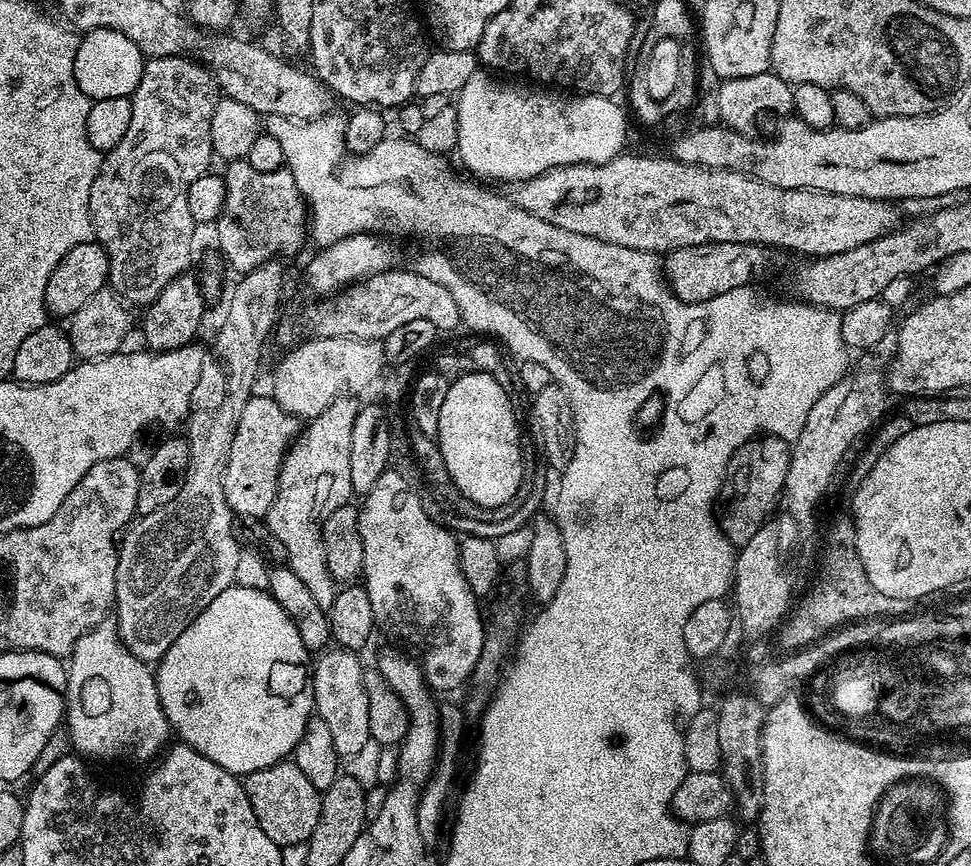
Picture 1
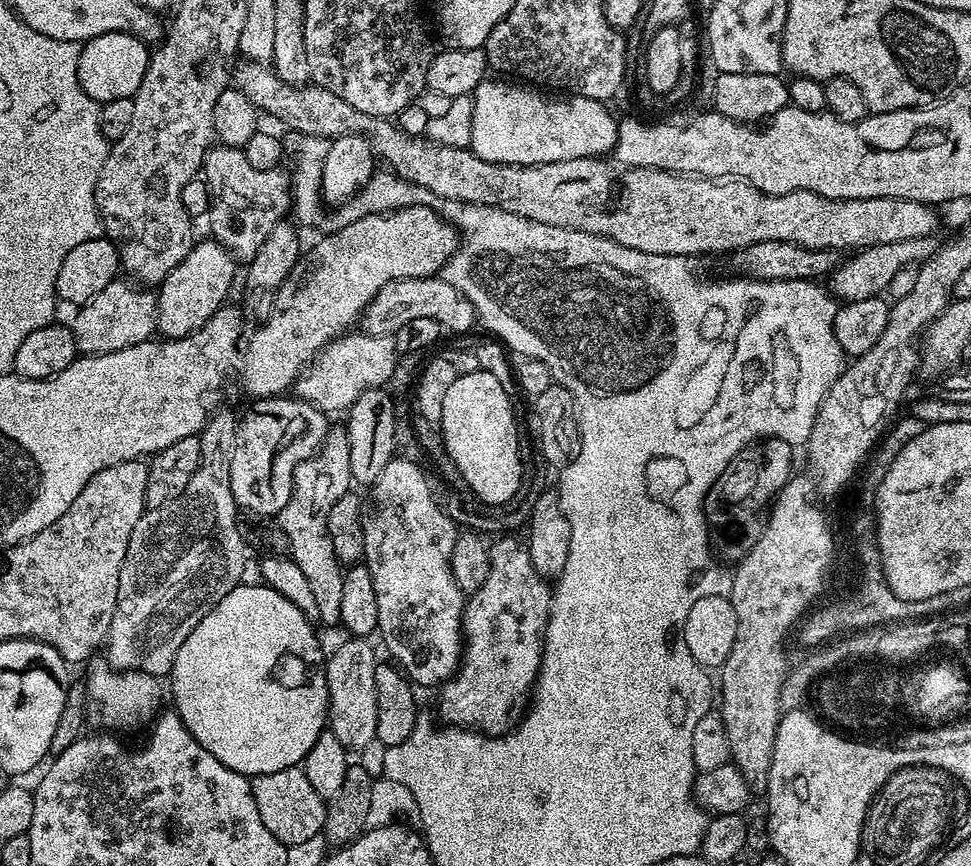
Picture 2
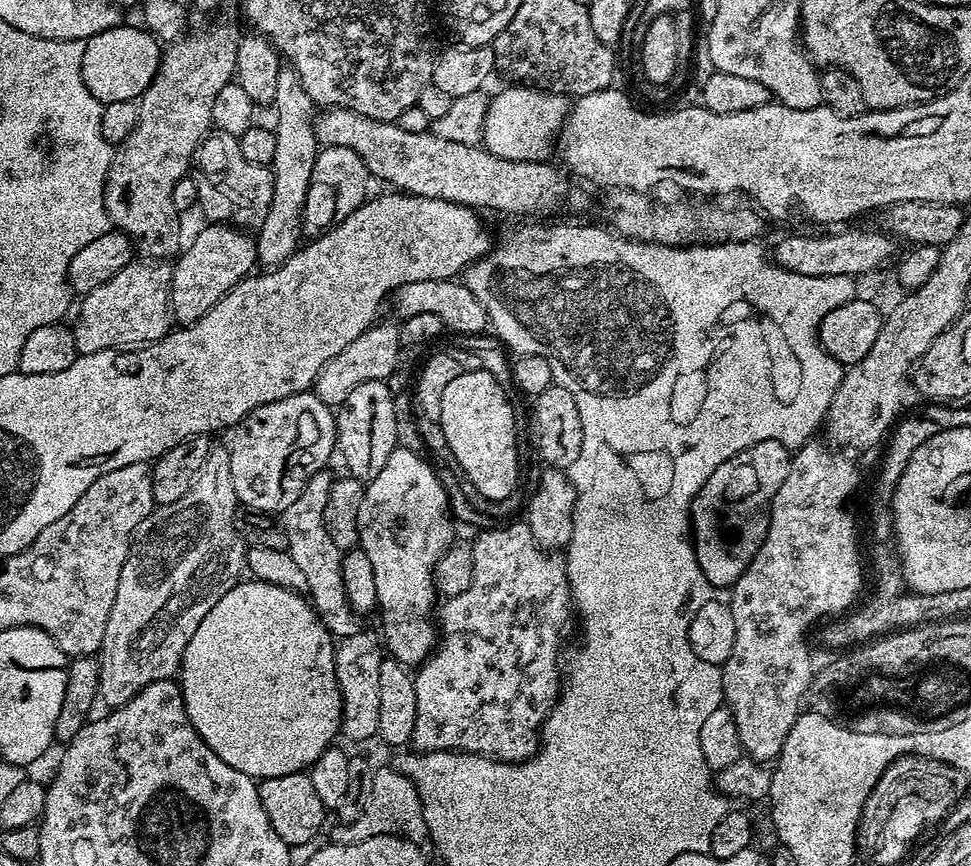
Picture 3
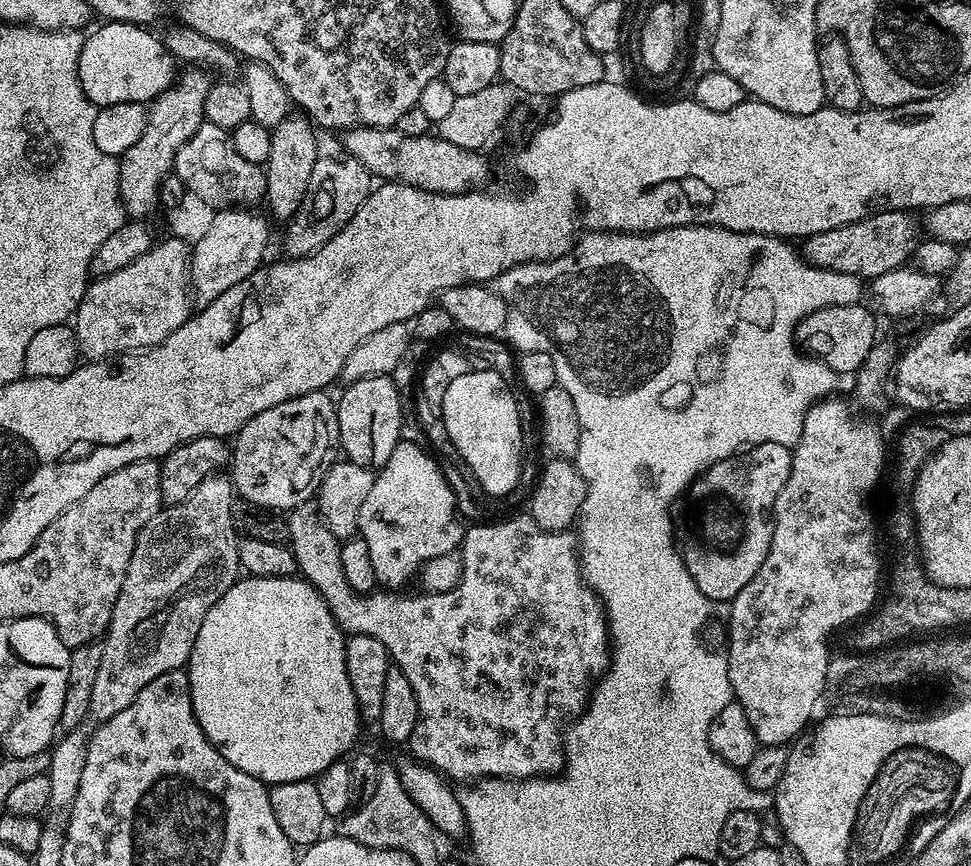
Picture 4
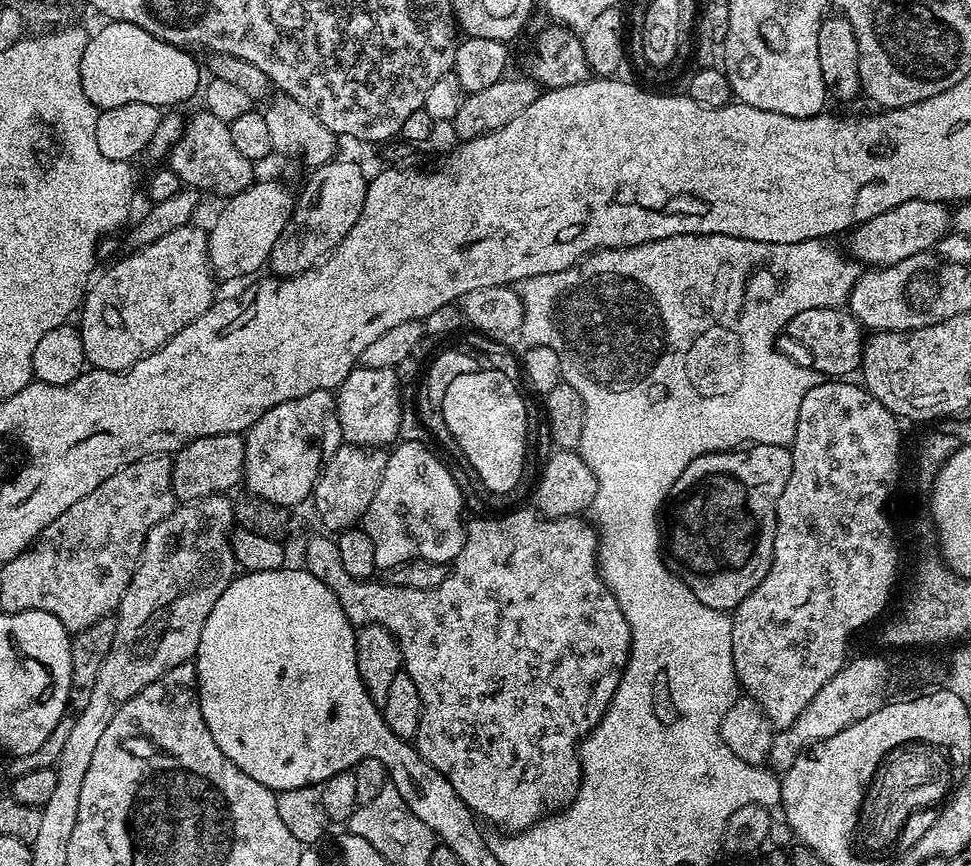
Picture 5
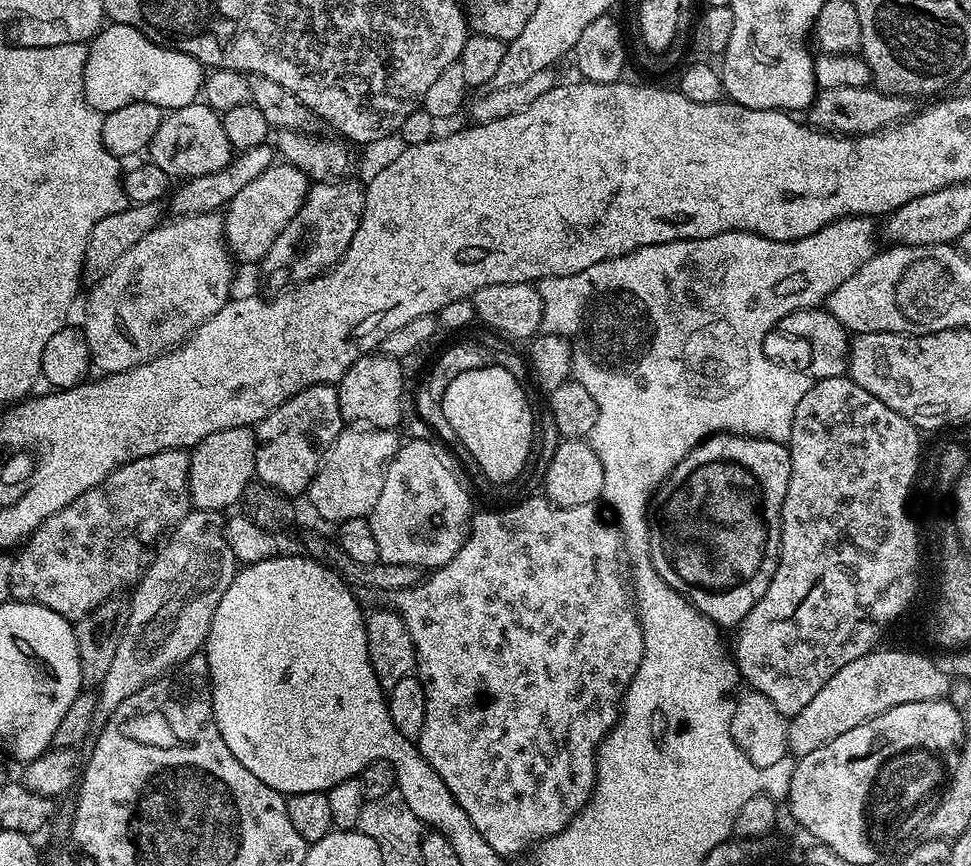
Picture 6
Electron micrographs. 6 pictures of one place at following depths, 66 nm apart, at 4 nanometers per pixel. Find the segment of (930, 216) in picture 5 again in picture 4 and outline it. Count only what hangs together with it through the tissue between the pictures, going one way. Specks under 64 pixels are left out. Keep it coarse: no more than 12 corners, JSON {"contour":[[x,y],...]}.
{"contour":[[908,210],[803,237],[819,268],[875,276],[915,257],[922,224]]}

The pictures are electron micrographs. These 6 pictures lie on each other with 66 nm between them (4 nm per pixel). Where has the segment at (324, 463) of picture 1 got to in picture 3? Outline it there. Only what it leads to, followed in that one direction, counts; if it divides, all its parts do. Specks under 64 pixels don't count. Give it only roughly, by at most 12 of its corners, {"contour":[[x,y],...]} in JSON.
{"contour":[[314,473],[282,513],[287,552],[333,637],[362,631],[346,602],[342,549],[326,534],[334,479]]}

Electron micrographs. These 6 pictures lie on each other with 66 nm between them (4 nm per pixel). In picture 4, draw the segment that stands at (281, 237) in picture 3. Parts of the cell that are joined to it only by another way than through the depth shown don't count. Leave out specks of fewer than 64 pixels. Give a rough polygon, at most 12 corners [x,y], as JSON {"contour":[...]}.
{"contour":[[303,114],[272,131],[266,205],[291,220],[318,159]]}

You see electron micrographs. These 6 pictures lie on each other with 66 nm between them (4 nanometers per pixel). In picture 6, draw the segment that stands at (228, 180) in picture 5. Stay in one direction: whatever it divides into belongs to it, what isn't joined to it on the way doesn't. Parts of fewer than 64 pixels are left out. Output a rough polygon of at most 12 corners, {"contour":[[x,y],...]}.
{"contour":[[171,109],[146,152],[168,177],[222,170],[234,159],[221,113]]}

